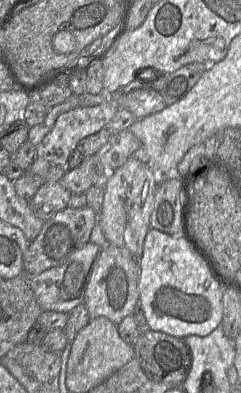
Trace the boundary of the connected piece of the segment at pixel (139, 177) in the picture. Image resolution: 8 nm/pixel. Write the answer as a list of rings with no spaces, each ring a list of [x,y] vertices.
[[[129,157],[107,178],[99,213],[99,225],[107,243],[127,249],[139,261],[143,242],[150,228],[150,216],[154,202],[156,183],[150,168],[140,160]]]

